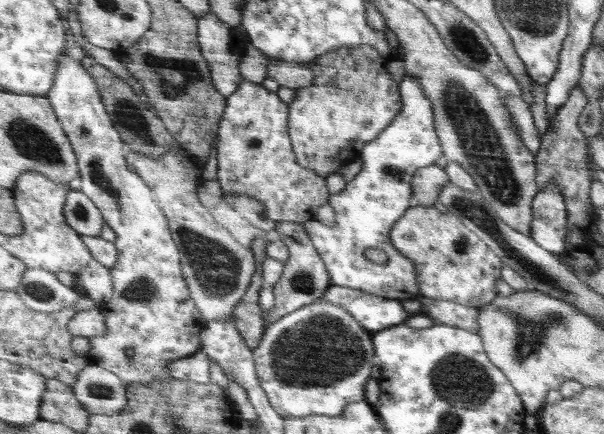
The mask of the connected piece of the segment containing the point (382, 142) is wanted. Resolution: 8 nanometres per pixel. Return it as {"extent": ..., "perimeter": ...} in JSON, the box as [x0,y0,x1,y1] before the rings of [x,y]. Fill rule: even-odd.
{"extent":[307,76,442,332],"perimeter":[[[404,76],[401,85],[402,112],[374,140],[368,141],[362,149],[362,168],[353,181],[336,194],[330,194],[328,203],[333,208],[335,225],[327,225],[317,219],[307,223],[314,245],[322,256],[333,284],[323,293],[320,301],[343,305],[354,318],[369,332],[405,323],[411,317],[401,305],[403,299],[419,299],[421,286],[417,280],[417,265],[403,254],[391,240],[391,231],[398,219],[411,207],[413,197],[413,179],[415,171],[435,164],[442,153],[442,142],[439,141],[437,124],[434,121],[433,102],[426,96],[419,80],[413,76]],[[373,247],[385,251],[387,262],[382,265],[372,263],[365,258],[364,251]]]}

